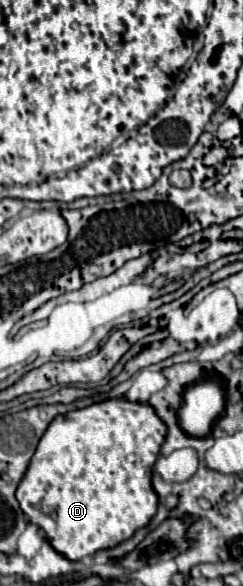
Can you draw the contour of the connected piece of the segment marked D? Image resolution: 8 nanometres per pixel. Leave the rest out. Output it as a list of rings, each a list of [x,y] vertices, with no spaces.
[[[108,398],[108,400],[102,400],[102,402],[96,402],[96,404],[90,404],[86,408],[80,408],[80,410],[74,410],[74,412],[68,412],[68,414],[60,414],[56,416],[48,430],[44,432],[44,436],[40,438],[38,442],[38,448],[30,460],[30,466],[22,478],[22,482],[18,484],[18,490],[16,490],[16,498],[20,502],[20,508],[24,510],[26,518],[40,526],[48,540],[52,542],[52,546],[56,550],[60,550],[60,554],[64,554],[66,558],[72,558],[72,560],[82,560],[86,556],[92,556],[96,550],[102,550],[102,548],[114,548],[116,544],[128,540],[138,528],[146,526],[150,522],[150,518],[156,514],[156,508],[158,508],[158,494],[154,492],[152,488],[152,468],[160,456],[160,446],[164,444],[164,438],[166,438],[166,424],[156,416],[154,408],[150,404],[142,404],[142,402],[130,402],[126,398]]]

